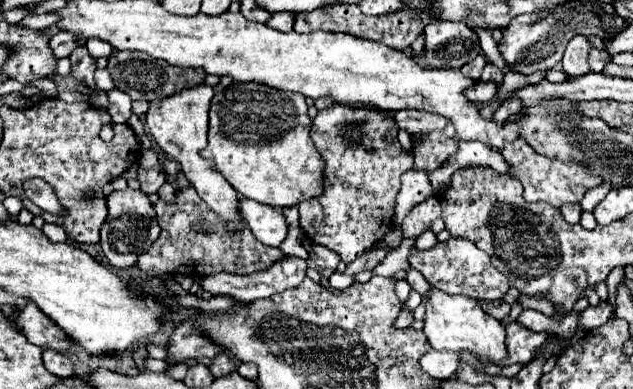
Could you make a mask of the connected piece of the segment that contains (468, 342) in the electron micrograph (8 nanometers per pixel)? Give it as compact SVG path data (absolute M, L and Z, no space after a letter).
M435 287L429 289L427 299L429 301L425 303L423 331L425 331L433 349L437 349L437 351L447 349L447 351L455 351L455 353L459 353L461 349L467 349L467 351L479 355L485 365L499 363L507 355L505 327L495 317L487 315L481 309L477 299L467 297L467 295L449 295L449 293L443 293Z

